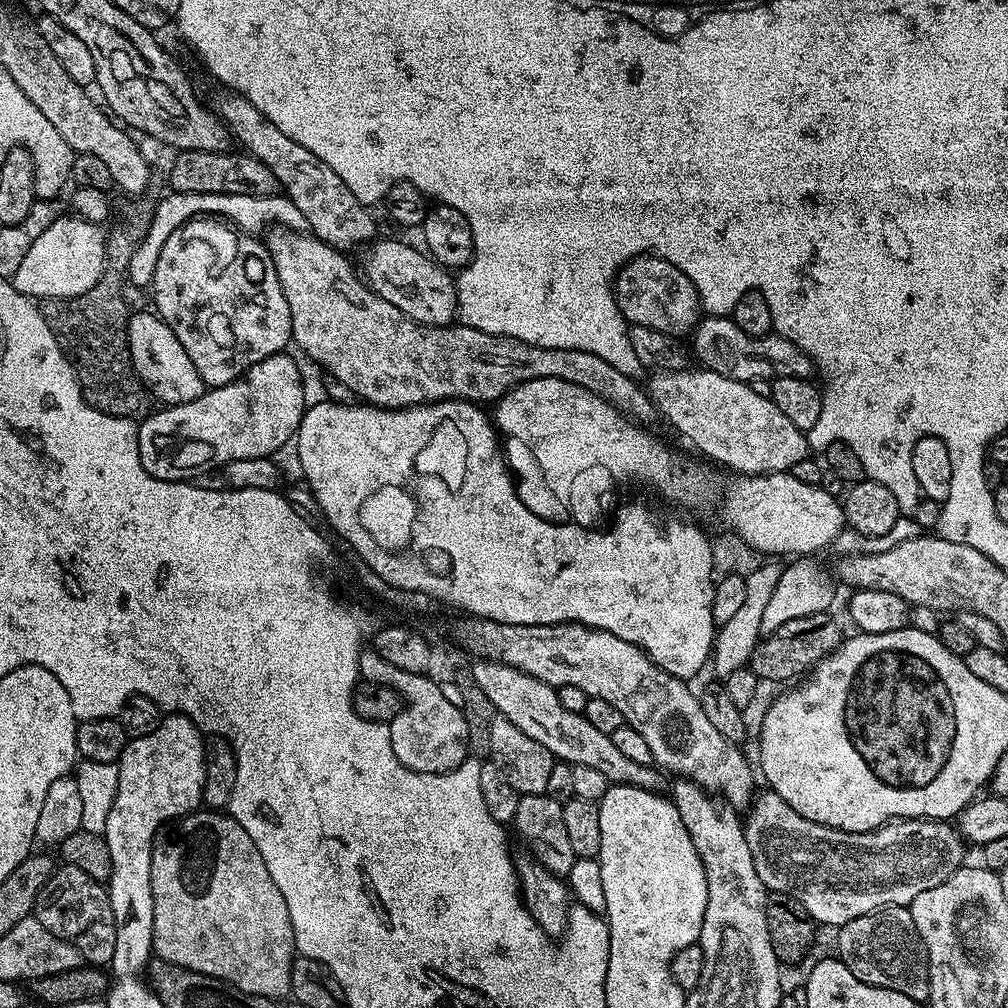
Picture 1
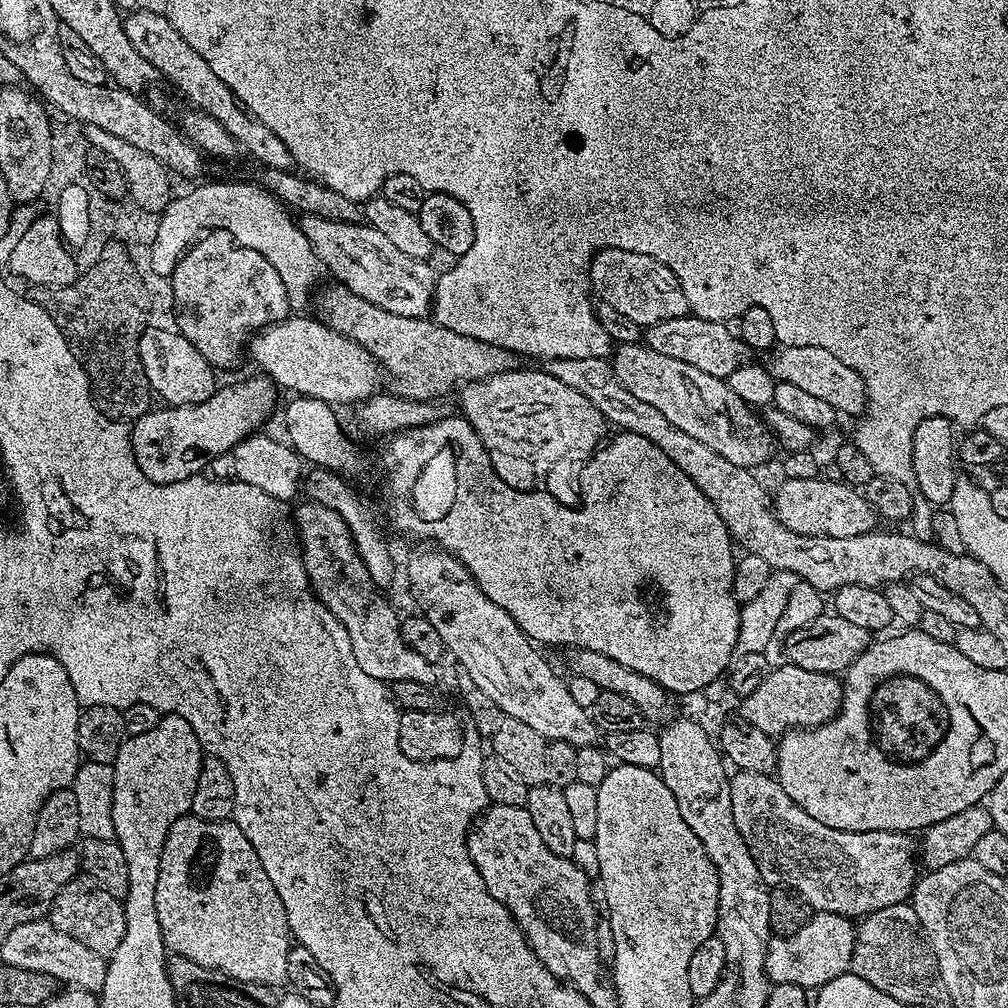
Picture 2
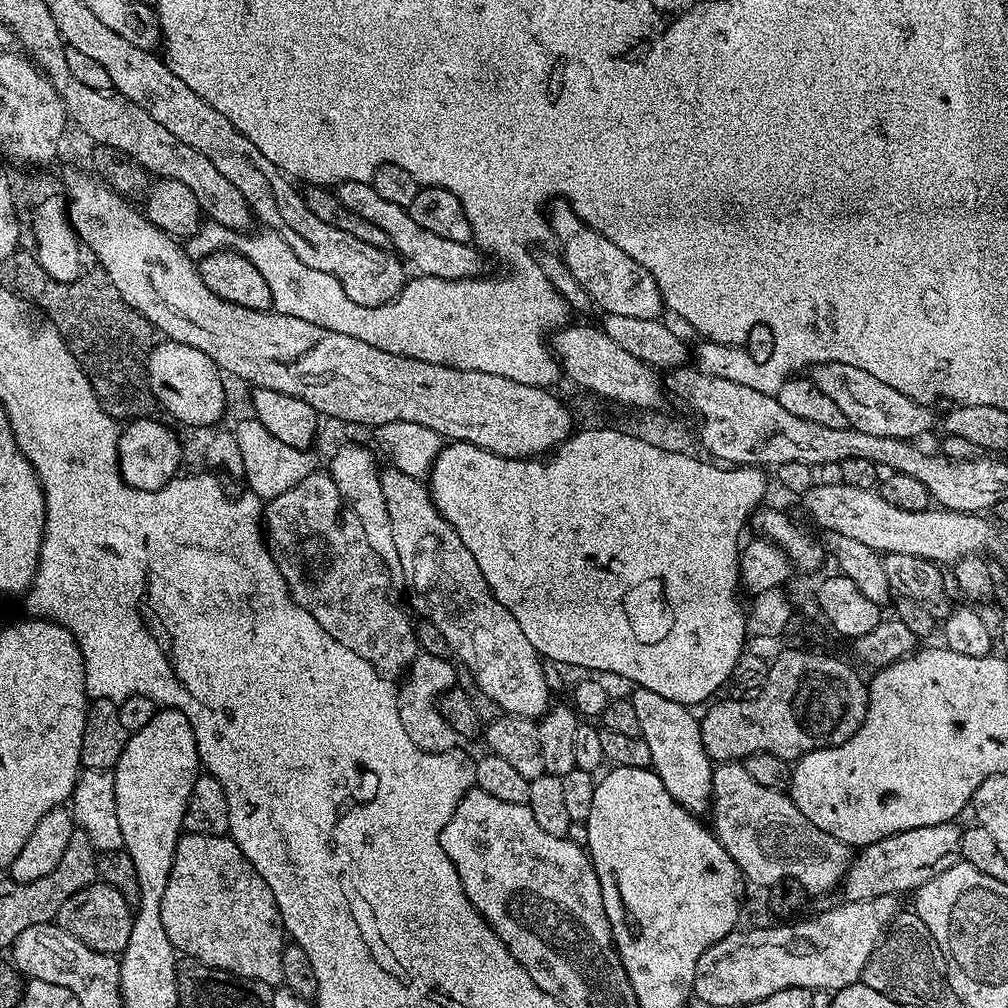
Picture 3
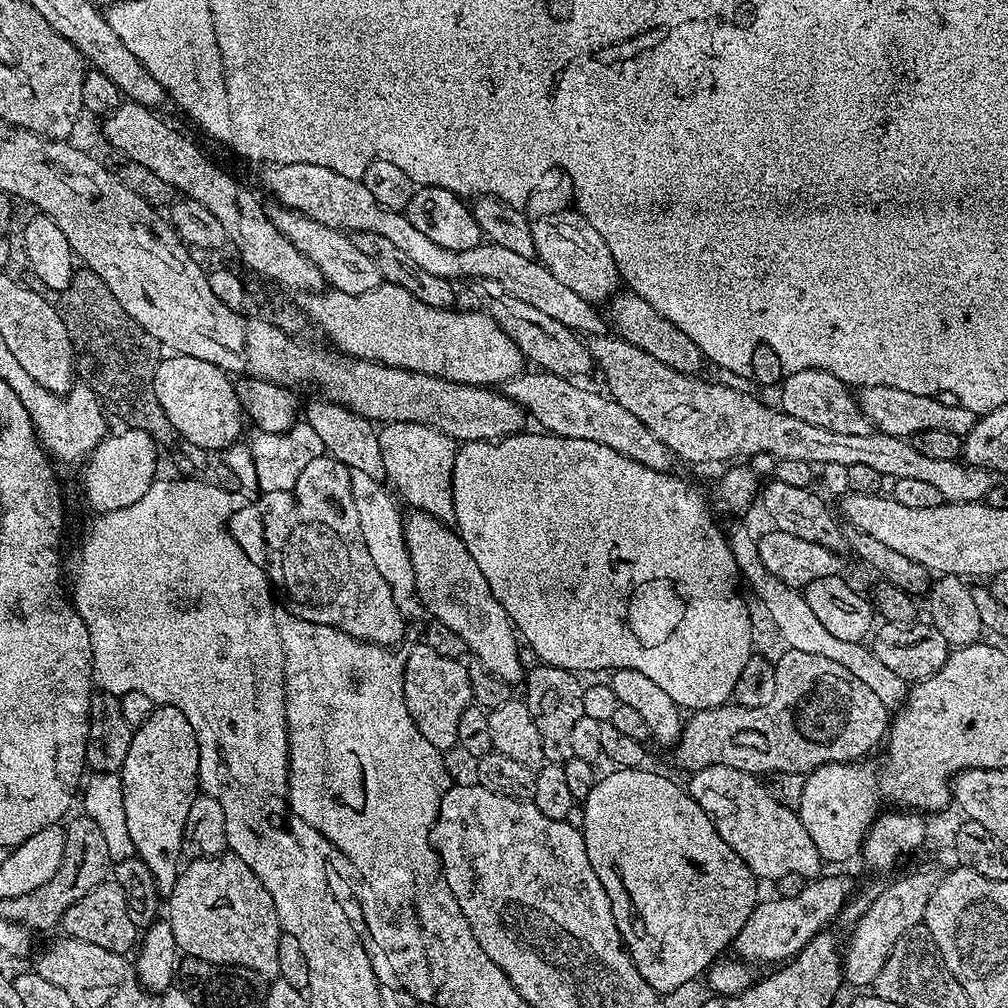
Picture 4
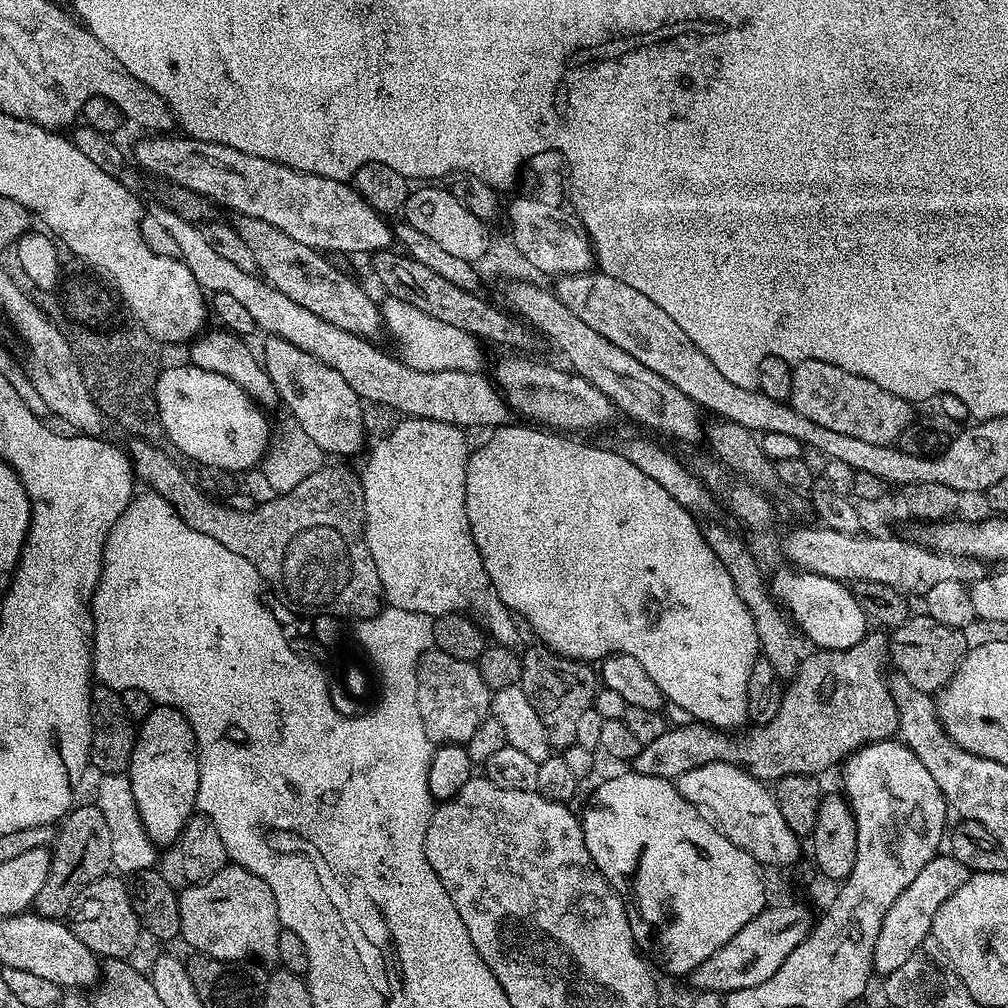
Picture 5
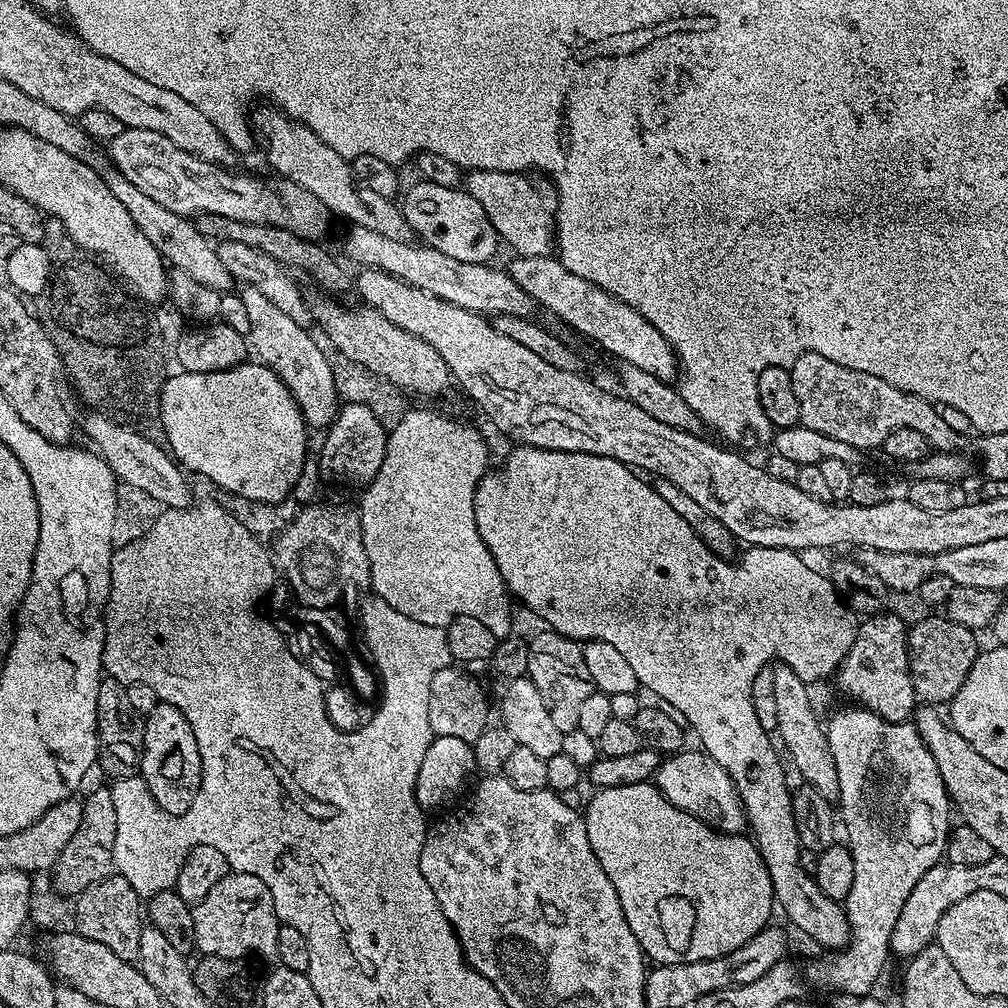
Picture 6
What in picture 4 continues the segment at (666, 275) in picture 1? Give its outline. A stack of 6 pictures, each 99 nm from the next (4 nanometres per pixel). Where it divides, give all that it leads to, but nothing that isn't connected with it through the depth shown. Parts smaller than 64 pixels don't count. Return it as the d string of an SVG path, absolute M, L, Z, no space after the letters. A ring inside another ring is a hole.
M579 211L573 215L552 217L552 220L540 221L532 225L535 244L535 259L563 282L574 294L582 294L582 298L593 302L608 302L621 291L622 277L614 262L614 254L610 254L610 246L594 230L594 226L584 223L584 216Z

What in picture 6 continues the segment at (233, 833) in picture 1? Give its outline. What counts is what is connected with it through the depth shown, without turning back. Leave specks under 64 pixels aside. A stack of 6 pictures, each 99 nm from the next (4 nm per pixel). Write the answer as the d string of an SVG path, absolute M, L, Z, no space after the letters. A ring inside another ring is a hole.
M232 872L214 882L210 894L206 894L202 902L191 905L191 909L197 953L244 960L253 952L261 956L268 966L277 963L278 930L281 923L274 910L274 898L270 890L266 890L266 882L262 882L262 878L254 878L254 874L245 872Z

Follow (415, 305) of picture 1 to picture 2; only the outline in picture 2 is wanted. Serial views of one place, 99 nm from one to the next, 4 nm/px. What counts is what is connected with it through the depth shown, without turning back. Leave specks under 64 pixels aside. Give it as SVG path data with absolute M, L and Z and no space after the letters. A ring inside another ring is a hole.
M321 216L299 217L302 234L310 242L314 254L318 254L321 265L336 275L335 279L358 298L382 306L390 316L424 318L433 311L436 298L437 269L431 268L428 260L410 258L393 246L383 234L378 234L366 222L347 224L334 222Z

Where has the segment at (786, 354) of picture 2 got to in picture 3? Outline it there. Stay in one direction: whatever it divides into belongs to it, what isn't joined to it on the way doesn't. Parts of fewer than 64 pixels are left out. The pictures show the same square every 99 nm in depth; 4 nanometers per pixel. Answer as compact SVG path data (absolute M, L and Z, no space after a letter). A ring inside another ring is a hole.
M846 362L817 363L810 379L826 398L831 398L834 406L842 410L848 427L862 430L862 434L878 434L878 438L898 438L899 440L915 441L916 436L924 436L932 428L936 416L933 409L926 404L919 404L917 400L906 398L894 386L886 386L877 376L870 374L867 368L846 366Z

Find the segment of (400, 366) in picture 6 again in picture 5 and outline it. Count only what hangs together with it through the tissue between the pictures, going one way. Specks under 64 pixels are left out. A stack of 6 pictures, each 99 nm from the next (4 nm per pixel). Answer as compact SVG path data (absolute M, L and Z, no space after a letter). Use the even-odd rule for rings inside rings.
M239 217L236 229L250 247L261 277L282 291L286 298L298 302L298 306L306 306L306 310L318 314L318 318L326 318L326 322L355 336L376 338L382 332L380 304L368 297L362 285L355 284L342 269L335 268L327 255L310 246L302 246L302 242L294 242L294 238L258 218Z

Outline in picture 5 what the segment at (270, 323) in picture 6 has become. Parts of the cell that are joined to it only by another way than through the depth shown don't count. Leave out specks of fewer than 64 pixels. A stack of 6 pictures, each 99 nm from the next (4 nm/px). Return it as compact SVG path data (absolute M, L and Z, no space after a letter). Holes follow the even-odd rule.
M268 336L265 341L264 356L262 352L264 369L278 390L280 404L288 407L289 414L296 419L295 427L304 431L329 457L359 457L365 451L365 405L360 396L350 390L350 382L346 382L338 370L330 370L326 362L318 362L314 354L306 354L306 350L298 350L294 342L286 342L286 338Z

